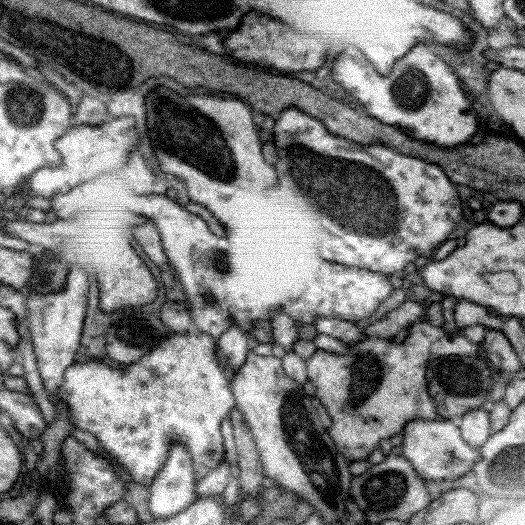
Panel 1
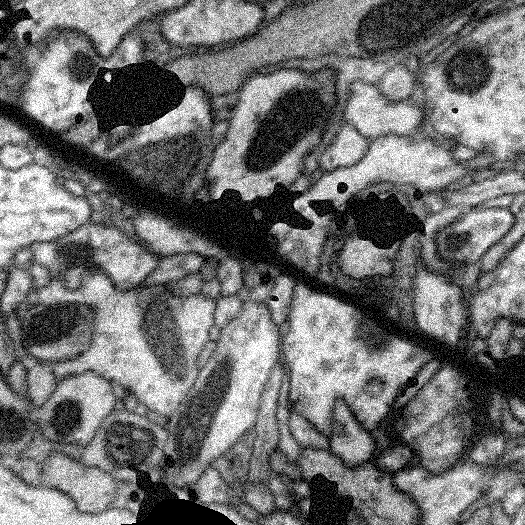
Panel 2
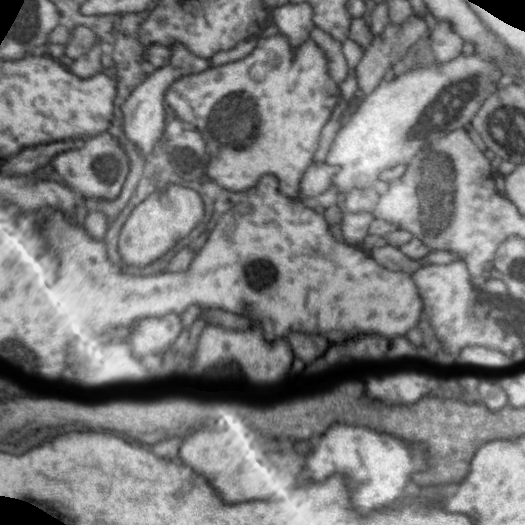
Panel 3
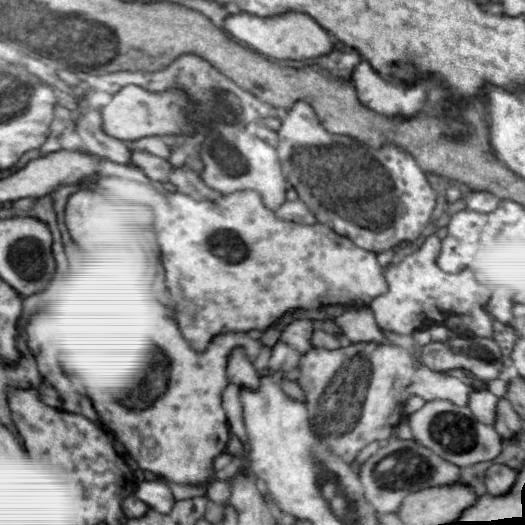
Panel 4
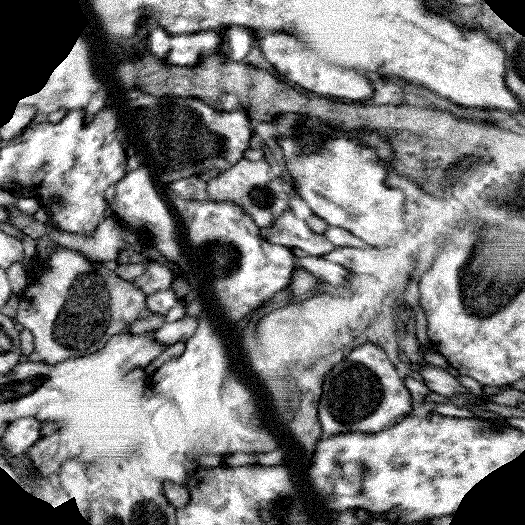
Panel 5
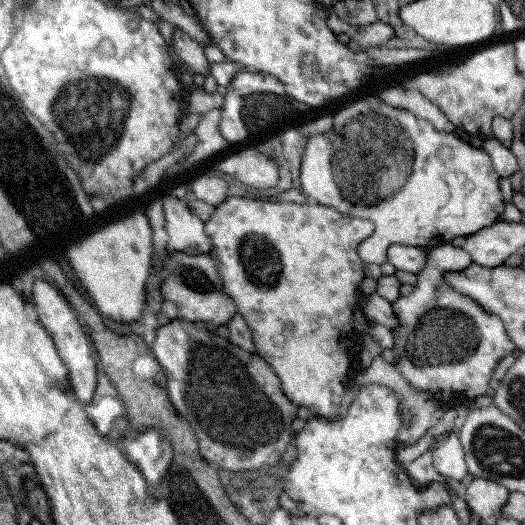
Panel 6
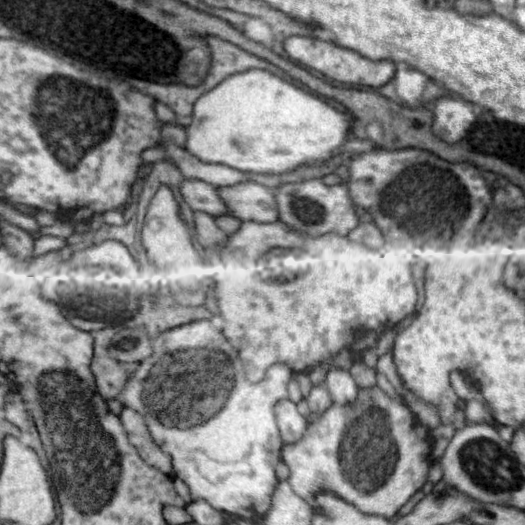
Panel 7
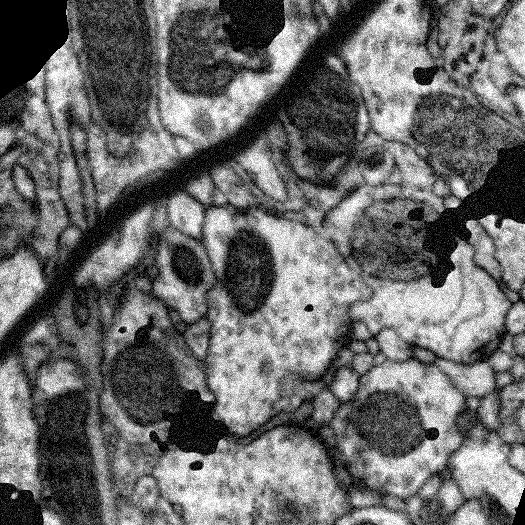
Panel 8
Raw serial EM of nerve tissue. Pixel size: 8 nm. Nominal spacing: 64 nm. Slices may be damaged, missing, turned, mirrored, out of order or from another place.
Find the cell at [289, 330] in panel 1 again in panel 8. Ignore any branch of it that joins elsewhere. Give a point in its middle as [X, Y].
[345, 385]

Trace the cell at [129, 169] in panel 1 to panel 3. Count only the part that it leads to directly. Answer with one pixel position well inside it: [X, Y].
[148, 336]

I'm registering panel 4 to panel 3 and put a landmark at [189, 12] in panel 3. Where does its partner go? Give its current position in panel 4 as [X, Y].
[55, 452]

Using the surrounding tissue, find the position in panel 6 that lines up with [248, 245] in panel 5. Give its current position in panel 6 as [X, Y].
[227, 247]

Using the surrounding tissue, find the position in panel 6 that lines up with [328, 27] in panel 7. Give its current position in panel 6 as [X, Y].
[31, 334]

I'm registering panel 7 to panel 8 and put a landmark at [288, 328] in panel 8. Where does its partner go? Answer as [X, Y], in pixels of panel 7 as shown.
[315, 311]

